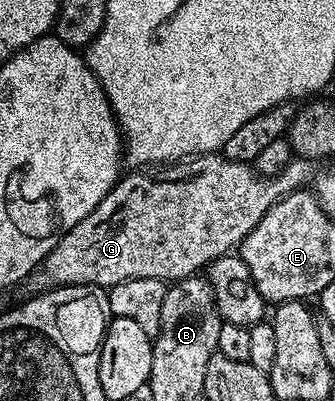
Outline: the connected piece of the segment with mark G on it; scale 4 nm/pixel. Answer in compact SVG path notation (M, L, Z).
M221 154L192 156L185 160L171 163L169 166L162 166L155 171L158 172L155 176L149 176L146 173L149 171L146 170L131 171L134 172L131 176L123 175L118 183L112 186L112 190L108 190L108 194L102 199L100 206L96 206L96 210L92 210L92 214L88 214L88 218L76 222L76 226L72 226L72 230L68 230L65 234L59 236L57 246L30 273L28 285L30 284L31 289L29 291L37 294L51 288L61 288L64 284L93 284L103 290L109 290L113 284L119 284L132 278L156 278L157 280L173 282L182 280L185 276L201 273L206 265L212 263L216 258L233 253L241 245L243 238L254 229L256 222L260 222L260 218L264 218L264 214L268 214L268 210L272 210L272 206L276 206L276 202L280 202L288 194L305 189L317 177L319 171L319 165L315 161L305 158L294 158L291 159L288 166L284 166L284 170L280 174L262 176L251 165L232 162Z

